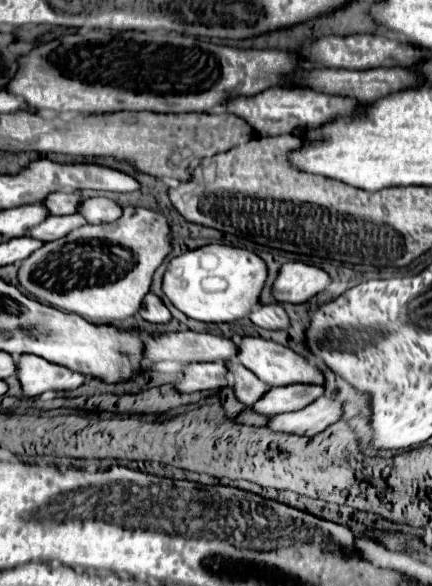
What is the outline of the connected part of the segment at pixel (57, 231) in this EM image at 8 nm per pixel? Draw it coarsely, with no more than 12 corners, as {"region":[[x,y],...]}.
{"region":[[78,214],[48,216],[28,236],[50,242],[86,224]]}

